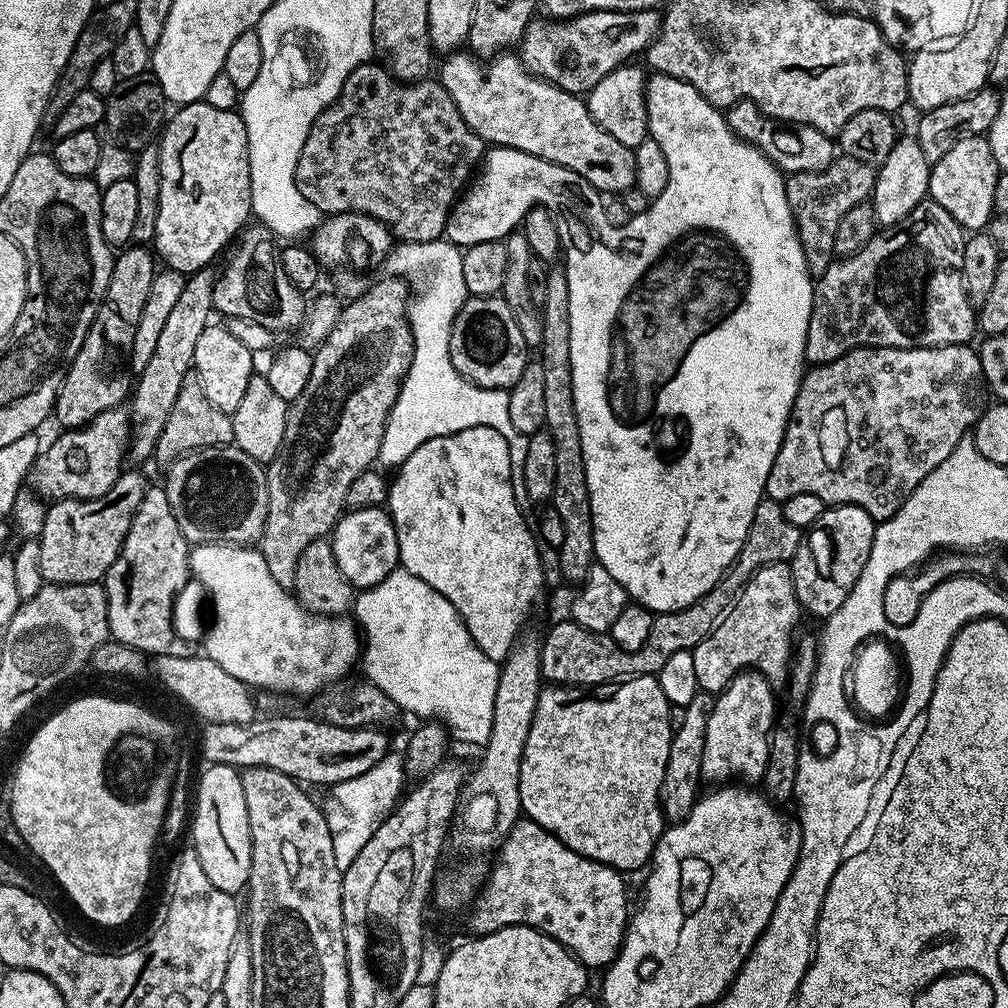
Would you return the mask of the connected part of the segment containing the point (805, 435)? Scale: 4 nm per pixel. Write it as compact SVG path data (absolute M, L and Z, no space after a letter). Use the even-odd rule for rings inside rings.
M951 344L937 348L855 348L842 358L834 358L834 362L817 364L809 367L800 381L800 389L794 398L792 413L788 416L788 425L782 438L782 446L778 450L778 458L774 458L774 466L770 470L770 478L766 478L764 491L767 499L781 502L794 498L794 494L818 494L826 506L834 504L853 504L866 514L873 516L877 522L889 520L910 498L910 494L934 470L934 466L942 466L942 461L950 458L950 454L958 446L960 440L971 433L976 419L982 415L986 407L986 385L982 374L982 362L979 351L968 344Z

